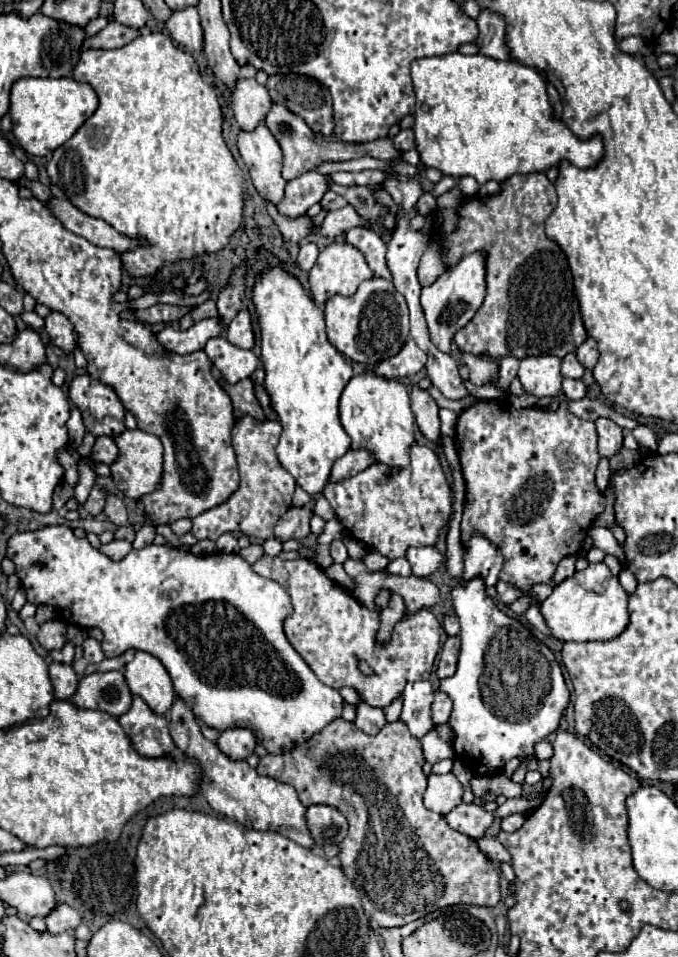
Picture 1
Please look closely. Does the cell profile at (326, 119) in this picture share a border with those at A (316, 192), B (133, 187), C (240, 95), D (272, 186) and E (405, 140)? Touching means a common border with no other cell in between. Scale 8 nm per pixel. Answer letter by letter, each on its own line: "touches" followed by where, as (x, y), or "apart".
A: apart
B: apart
C: touches (268, 94)
D: apart
E: apart

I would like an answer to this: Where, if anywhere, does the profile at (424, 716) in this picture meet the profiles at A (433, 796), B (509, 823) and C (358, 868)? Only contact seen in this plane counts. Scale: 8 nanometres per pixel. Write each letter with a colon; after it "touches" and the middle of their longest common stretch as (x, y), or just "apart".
A: apart
B: apart
C: touches (408, 729)

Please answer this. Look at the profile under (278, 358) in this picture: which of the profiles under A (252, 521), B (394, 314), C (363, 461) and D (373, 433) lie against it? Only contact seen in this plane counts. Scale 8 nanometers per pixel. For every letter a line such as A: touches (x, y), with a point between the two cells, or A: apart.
A: touches (278, 456)
B: touches (330, 342)
C: touches (333, 464)
D: touches (338, 411)

